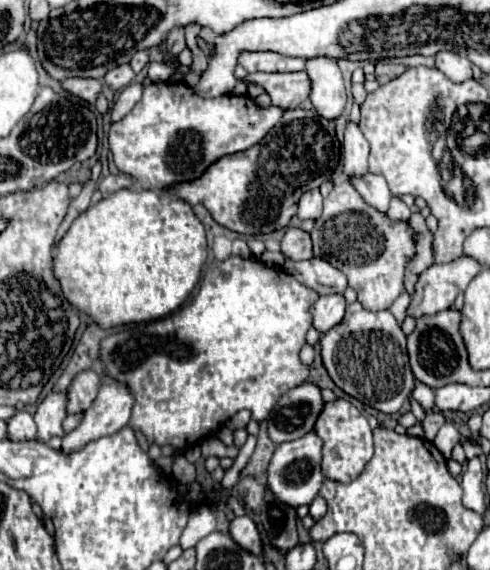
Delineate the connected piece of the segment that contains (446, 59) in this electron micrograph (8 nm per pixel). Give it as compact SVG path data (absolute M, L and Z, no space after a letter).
M438 52L438 56L436 56L436 68L440 72L444 72L456 84L474 78L470 60L466 60L464 56L458 56L454 52Z

